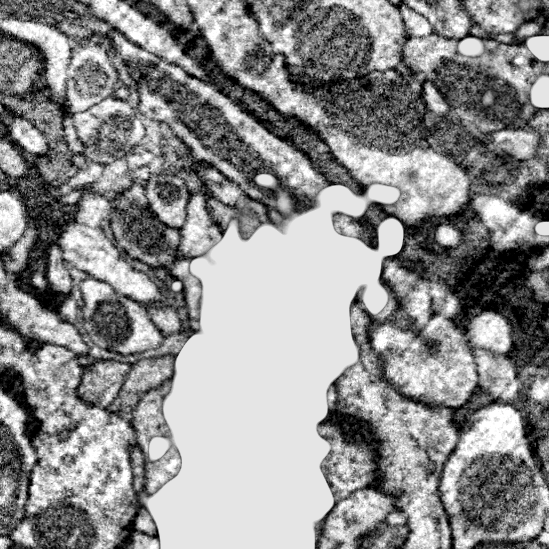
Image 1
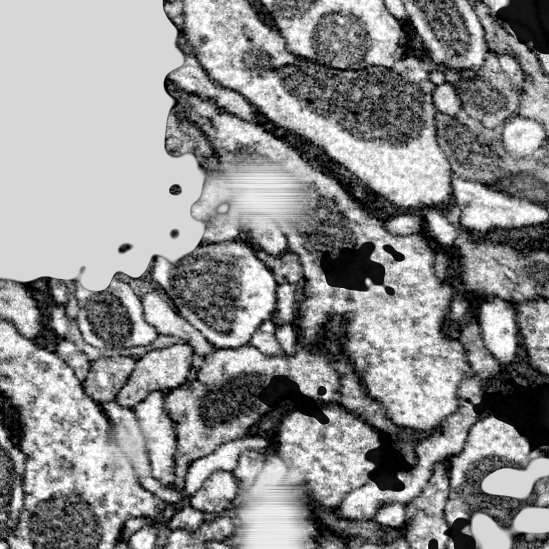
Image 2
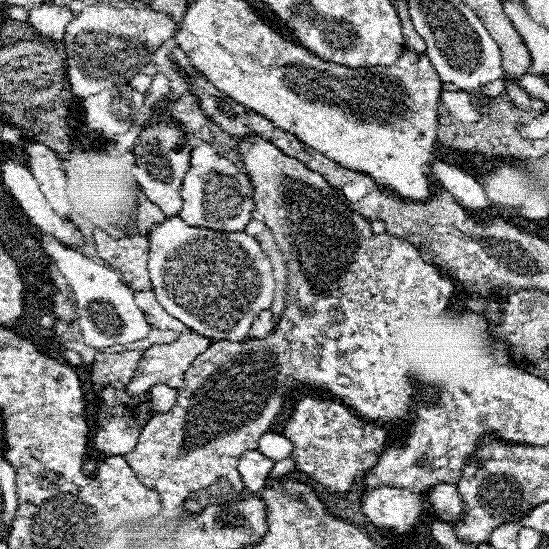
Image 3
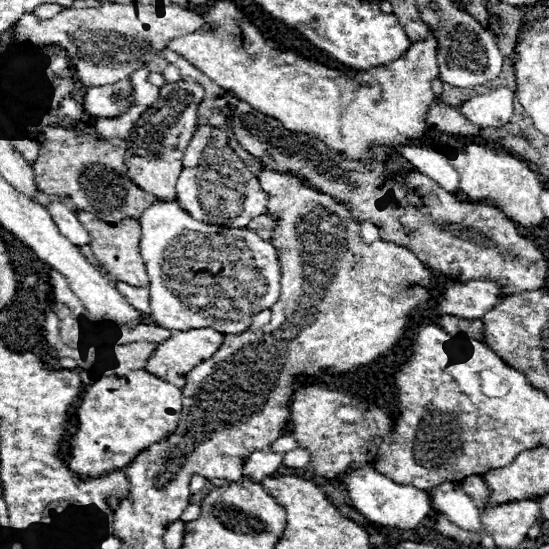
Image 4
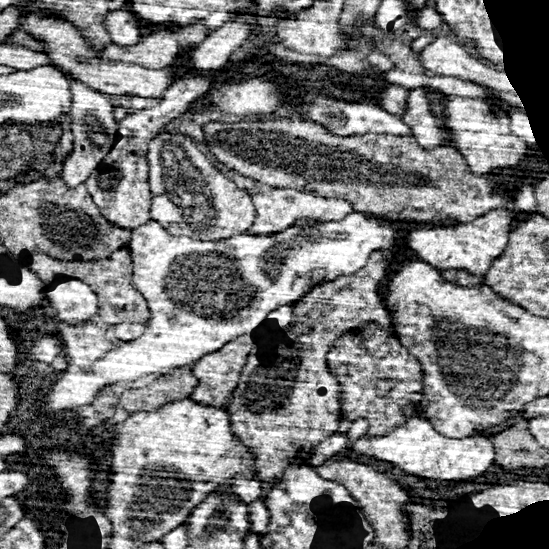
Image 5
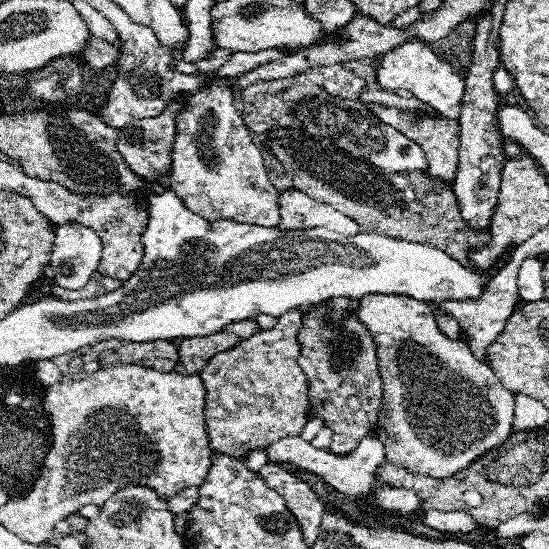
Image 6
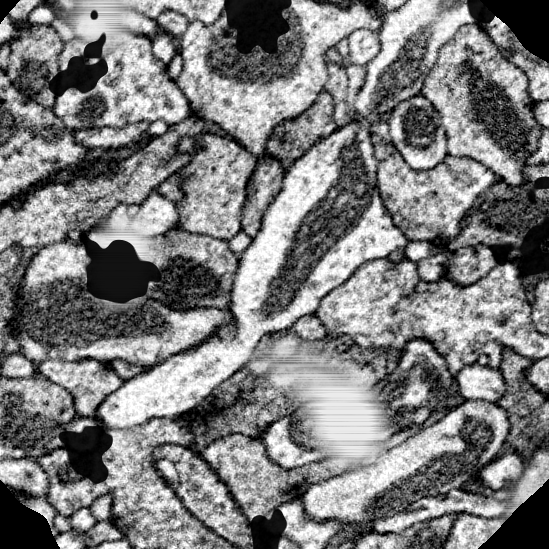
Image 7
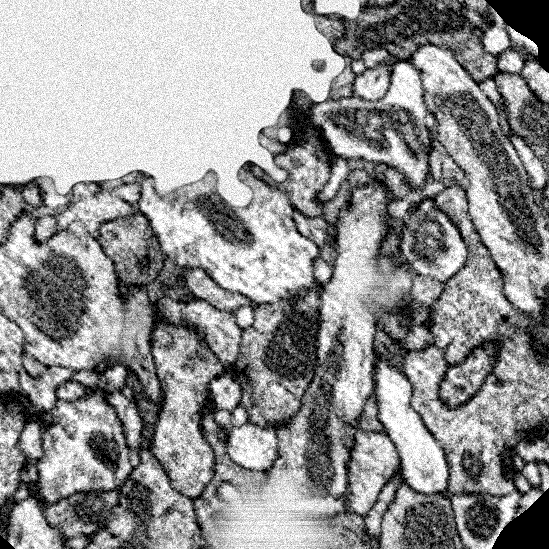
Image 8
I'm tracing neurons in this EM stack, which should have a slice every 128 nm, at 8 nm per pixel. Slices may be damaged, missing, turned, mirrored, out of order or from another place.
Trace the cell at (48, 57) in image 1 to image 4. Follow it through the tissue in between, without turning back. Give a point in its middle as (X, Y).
(46, 12)

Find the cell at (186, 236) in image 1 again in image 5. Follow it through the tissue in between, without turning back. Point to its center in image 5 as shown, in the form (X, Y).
(189, 197)

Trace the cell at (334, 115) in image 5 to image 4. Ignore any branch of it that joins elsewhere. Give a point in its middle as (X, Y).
(430, 163)

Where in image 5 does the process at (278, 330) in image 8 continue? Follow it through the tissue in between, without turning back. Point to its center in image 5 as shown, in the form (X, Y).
(380, 381)

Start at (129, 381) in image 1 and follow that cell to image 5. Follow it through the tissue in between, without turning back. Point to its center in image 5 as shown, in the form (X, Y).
(217, 373)

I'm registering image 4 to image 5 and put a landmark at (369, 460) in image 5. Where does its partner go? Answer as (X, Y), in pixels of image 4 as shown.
(313, 479)

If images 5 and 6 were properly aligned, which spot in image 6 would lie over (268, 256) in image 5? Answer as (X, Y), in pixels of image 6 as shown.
(273, 255)

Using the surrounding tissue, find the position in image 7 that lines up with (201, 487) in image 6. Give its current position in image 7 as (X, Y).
(172, 74)

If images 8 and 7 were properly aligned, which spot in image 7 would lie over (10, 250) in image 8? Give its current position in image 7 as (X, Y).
(297, 10)

